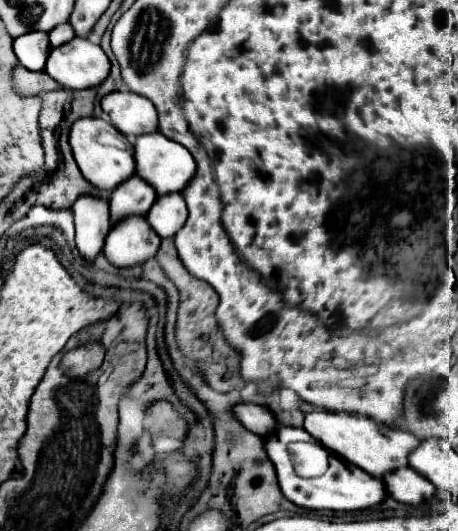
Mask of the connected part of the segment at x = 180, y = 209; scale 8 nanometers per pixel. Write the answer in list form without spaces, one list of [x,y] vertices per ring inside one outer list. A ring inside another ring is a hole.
[[[179,192],[159,196],[151,206],[151,212],[147,212],[147,220],[161,238],[175,236],[187,220],[187,206],[183,196]]]

